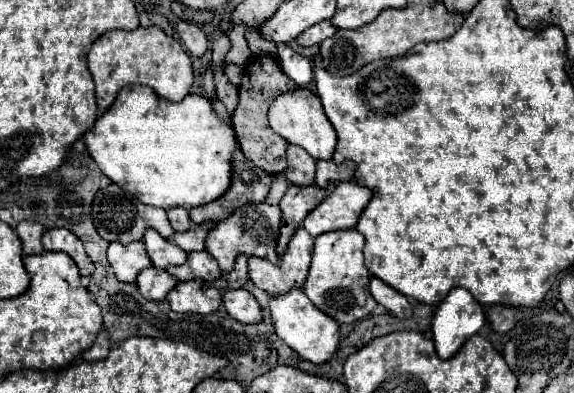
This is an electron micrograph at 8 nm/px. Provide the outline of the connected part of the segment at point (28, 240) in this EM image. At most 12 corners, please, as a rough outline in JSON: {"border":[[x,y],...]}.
{"border":[[35,221],[17,225],[25,255],[43,253],[43,227]]}

